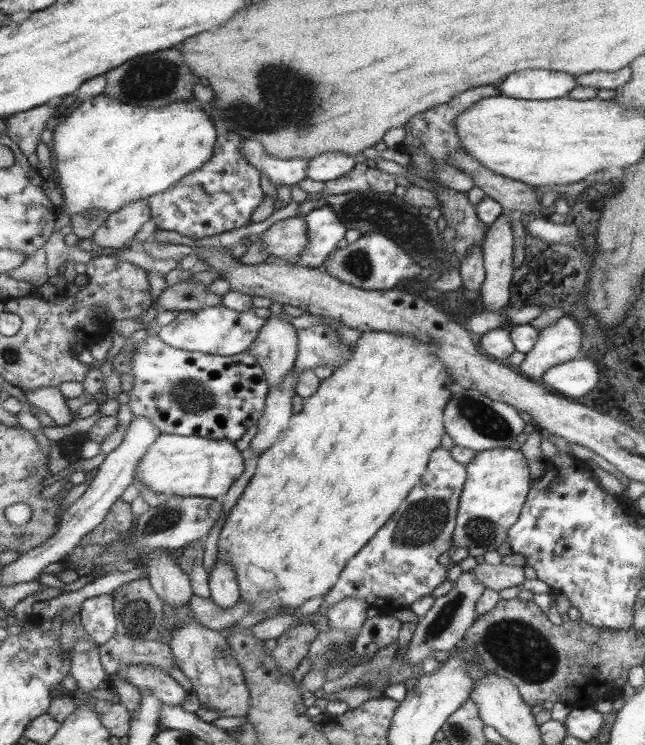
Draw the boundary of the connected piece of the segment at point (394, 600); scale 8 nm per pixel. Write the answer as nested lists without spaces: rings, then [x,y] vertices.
[[[437,447],[428,460],[423,479],[409,491],[395,514],[368,540],[368,543],[349,559],[340,572],[335,586],[323,597],[317,617],[323,617],[328,608],[344,598],[359,598],[370,606],[385,608],[387,614],[408,608],[412,602],[431,595],[445,580],[445,568],[437,564],[437,556],[449,550],[452,532],[456,528],[456,512],[460,494],[464,490],[468,472],[443,447]]]

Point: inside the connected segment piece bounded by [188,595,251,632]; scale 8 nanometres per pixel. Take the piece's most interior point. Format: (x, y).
(202, 611)

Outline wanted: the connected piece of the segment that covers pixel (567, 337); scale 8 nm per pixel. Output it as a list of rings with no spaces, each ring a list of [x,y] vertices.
[[[564,314],[551,326],[539,330],[537,341],[533,348],[524,354],[518,367],[525,376],[539,379],[552,366],[579,356],[581,335],[581,326]]]

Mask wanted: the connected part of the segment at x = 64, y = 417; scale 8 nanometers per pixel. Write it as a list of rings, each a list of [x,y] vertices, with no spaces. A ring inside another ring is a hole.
[[[45,386],[37,390],[25,390],[24,394],[29,404],[44,410],[57,426],[62,427],[72,423],[74,412],[69,408],[67,399],[58,387]]]

